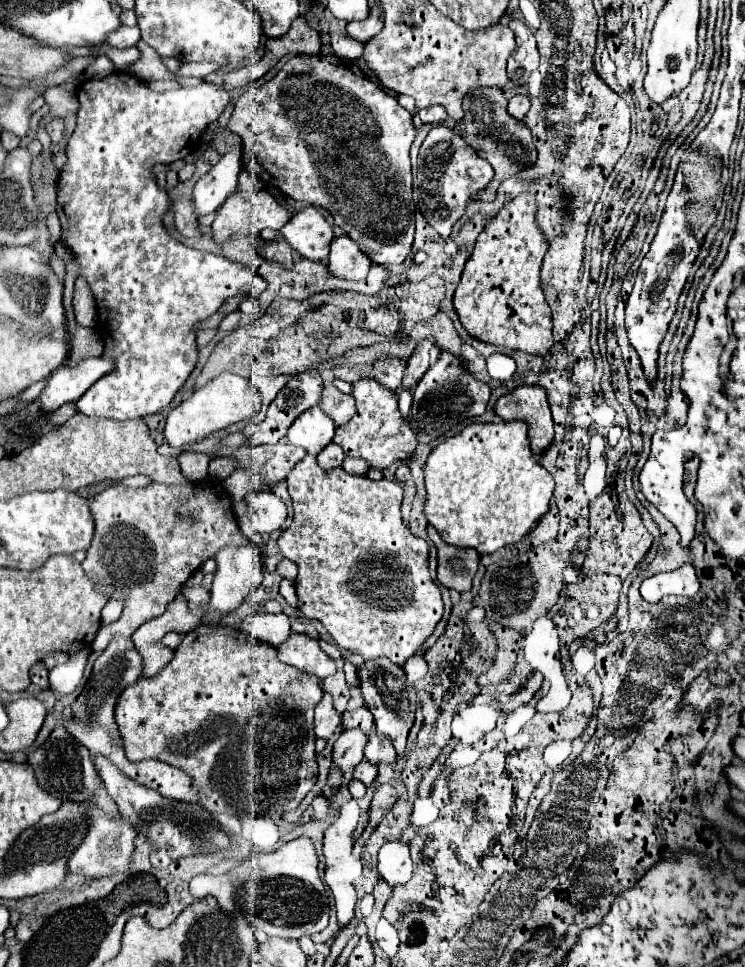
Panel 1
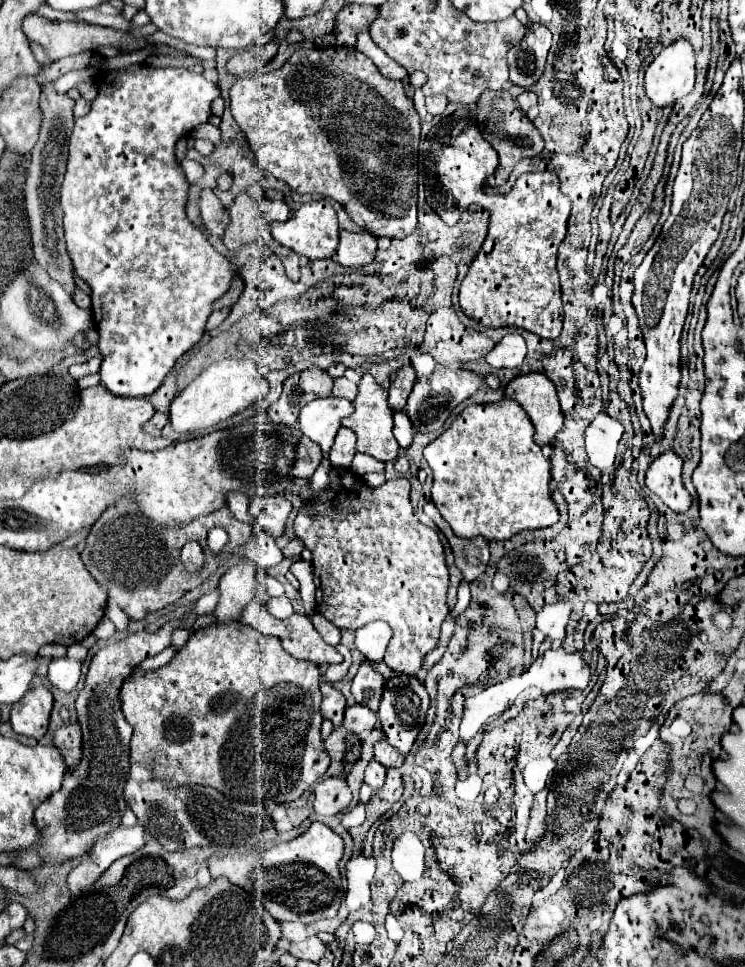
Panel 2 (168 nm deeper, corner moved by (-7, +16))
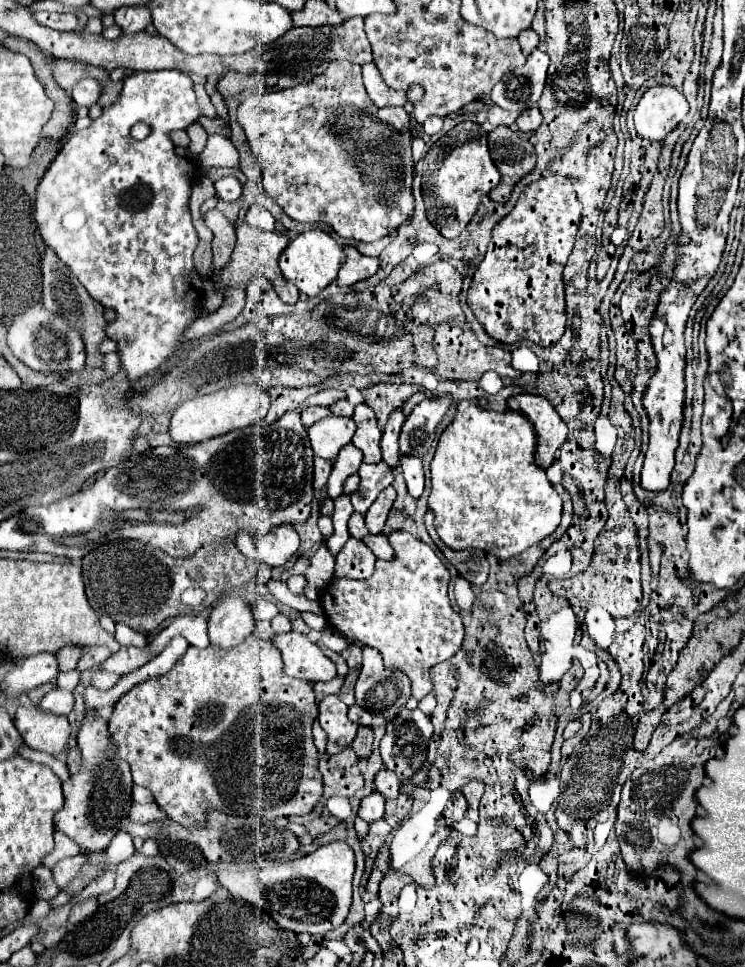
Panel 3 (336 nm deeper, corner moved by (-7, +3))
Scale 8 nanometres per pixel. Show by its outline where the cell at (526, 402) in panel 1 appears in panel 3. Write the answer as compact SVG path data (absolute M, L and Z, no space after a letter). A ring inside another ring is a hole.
M512 395L508 399L508 407L522 413L534 425L538 435L536 465L540 469L548 469L556 459L556 451L568 437L566 423L560 419L556 409L540 395Z

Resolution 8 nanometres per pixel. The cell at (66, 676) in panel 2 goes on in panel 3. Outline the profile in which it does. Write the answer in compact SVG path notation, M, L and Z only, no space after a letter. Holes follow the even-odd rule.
M54 689L44 695L44 699L38 703L38 709L52 715L70 715L72 705L74 705L74 697L70 691Z

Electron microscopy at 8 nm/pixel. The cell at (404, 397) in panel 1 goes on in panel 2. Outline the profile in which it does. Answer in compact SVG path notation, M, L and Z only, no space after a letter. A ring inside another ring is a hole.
M398 410L394 414L394 436L402 448L408 448L412 442L412 422L406 410Z

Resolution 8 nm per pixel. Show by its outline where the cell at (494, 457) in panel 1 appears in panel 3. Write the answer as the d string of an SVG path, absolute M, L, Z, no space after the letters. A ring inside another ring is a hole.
M466 399L456 403L456 415L454 415L452 423L442 431L442 435L438 439L436 453L434 453L434 461L430 465L432 467L432 491L430 491L430 497L428 497L428 507L436 515L434 527L436 527L438 535L440 535L440 539L448 547L452 547L452 549L472 549L472 547L476 547L476 549L484 549L486 553L496 555L498 559L510 559L510 557L520 555L522 551L526 551L530 545L540 543L544 537L548 537L550 533L556 531L556 527L560 525L560 515L562 515L562 499L554 491L552 483L546 479L546 473L540 467L536 467L534 451L536 451L536 433L532 429L532 423L528 419L524 419L520 413L516 413L516 411L504 411L504 413L488 411L488 409L478 407L472 401L466 401Z

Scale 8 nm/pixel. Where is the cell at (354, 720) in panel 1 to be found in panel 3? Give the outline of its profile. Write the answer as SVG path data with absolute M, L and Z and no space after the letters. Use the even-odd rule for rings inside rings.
M364 647L364 661L356 681L356 703L390 721L398 717L410 697L410 679L404 673L388 671L378 649Z

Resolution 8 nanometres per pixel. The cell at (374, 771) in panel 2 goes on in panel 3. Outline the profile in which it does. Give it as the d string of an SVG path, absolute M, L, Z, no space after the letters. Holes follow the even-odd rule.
M378 791L370 793L366 799L362 799L360 809L358 809L358 817L362 817L366 823L374 823L374 821L382 819L384 803L386 803L386 799Z

